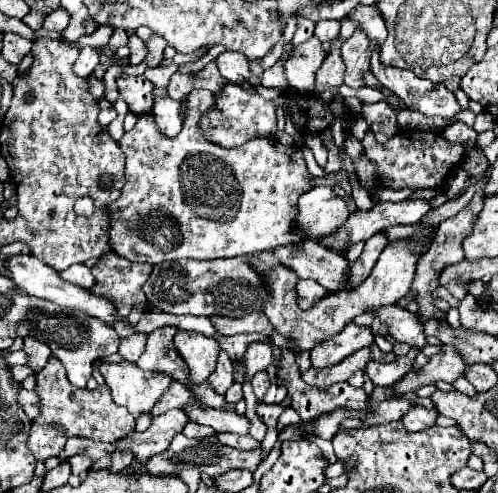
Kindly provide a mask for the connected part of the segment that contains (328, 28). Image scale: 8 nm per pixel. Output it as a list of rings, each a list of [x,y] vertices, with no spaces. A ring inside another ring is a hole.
[[[321,20],[317,22],[315,26],[315,36],[321,40],[321,42],[329,42],[333,40],[337,34],[339,34],[339,22],[337,20]]]

